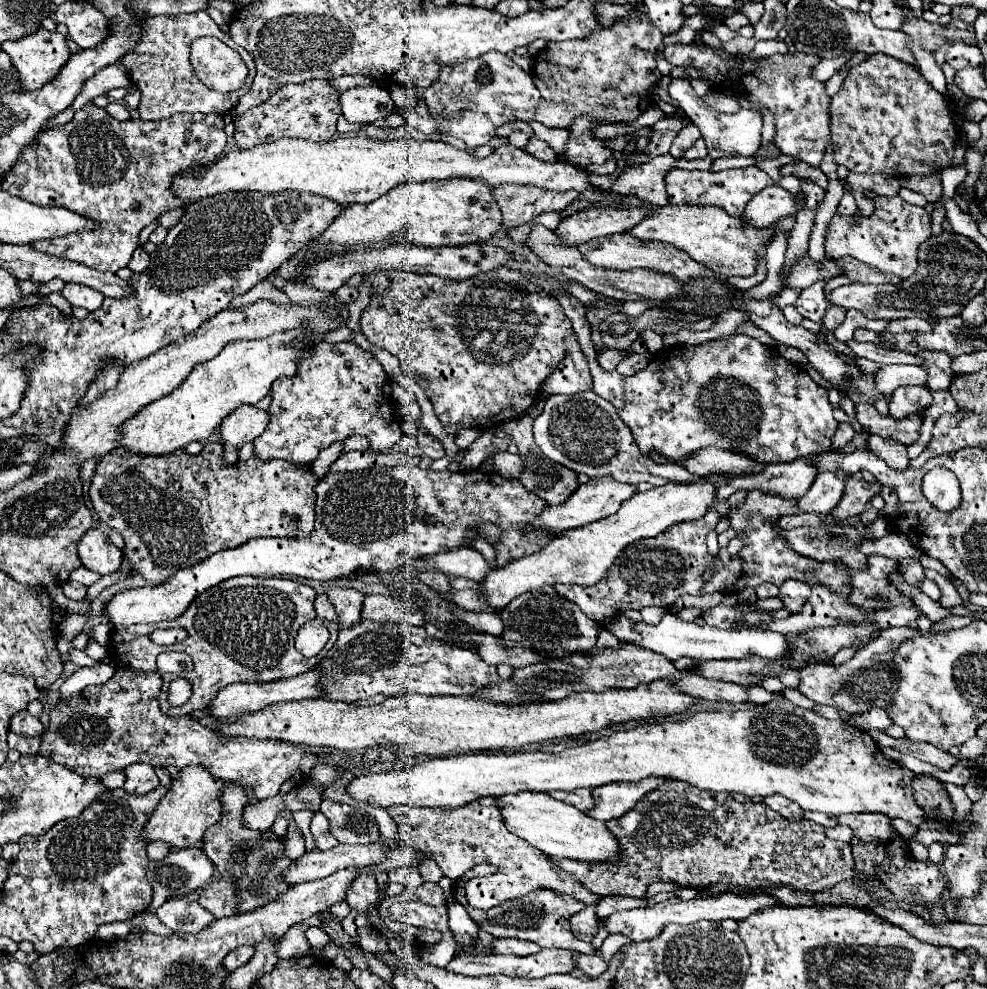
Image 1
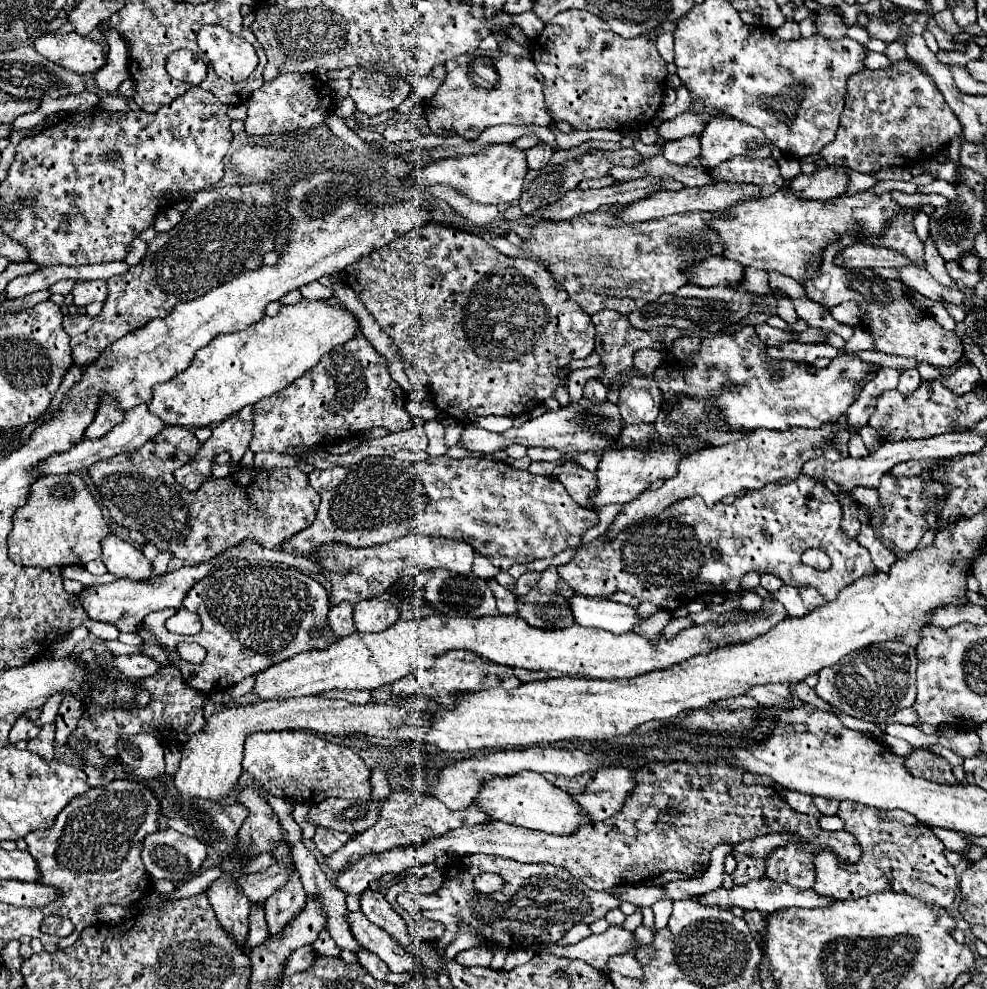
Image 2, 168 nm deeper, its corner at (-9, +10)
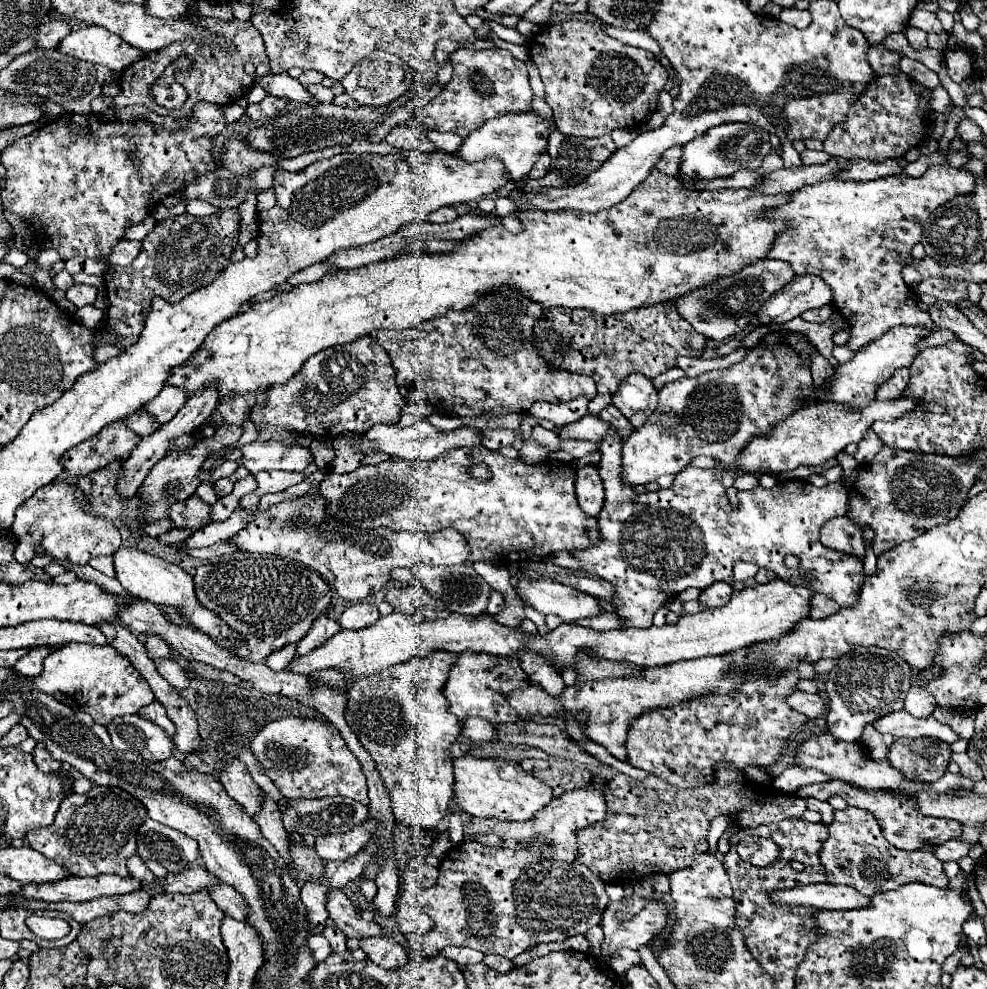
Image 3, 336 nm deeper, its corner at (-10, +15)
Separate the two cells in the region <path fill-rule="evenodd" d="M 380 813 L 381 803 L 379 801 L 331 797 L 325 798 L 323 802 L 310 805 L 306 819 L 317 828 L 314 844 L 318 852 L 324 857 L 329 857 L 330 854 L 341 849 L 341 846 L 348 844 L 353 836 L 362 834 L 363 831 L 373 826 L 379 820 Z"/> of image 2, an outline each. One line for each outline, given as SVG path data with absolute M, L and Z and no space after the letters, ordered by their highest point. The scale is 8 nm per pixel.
M331 797L310 805L306 819L316 828L327 828L353 837L373 826L380 813L379 801Z
M319 827L315 832L314 844L317 846L318 852L324 857L329 857L330 854L335 853L351 840L350 834Z

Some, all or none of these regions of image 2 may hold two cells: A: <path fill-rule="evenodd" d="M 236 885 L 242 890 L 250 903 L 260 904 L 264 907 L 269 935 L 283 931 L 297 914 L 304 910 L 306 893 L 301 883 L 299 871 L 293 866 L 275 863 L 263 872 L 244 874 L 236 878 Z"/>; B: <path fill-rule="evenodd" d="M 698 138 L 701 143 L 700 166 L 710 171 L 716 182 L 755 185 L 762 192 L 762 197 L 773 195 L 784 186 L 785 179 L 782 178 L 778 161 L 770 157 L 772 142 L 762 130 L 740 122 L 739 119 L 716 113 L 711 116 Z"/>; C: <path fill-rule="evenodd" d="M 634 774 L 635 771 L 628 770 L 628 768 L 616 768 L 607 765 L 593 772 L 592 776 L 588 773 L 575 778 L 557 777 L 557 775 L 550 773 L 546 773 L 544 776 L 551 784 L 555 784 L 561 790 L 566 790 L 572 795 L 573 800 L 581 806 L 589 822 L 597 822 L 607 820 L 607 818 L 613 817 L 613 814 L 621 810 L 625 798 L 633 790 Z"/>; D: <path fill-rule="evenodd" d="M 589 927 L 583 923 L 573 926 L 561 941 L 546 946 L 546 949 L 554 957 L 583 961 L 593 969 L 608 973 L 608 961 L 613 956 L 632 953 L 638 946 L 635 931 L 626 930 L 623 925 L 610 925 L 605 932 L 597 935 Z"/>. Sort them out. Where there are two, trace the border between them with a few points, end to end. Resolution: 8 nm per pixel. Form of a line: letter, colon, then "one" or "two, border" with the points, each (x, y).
A: two, border (293, 867), (284, 884), (263, 905)
B: two, border (770, 157), (748, 158), (745, 156), (734, 156), (709, 170)
C: two, border (591, 776), (584, 785), (584, 790), (572, 795)
D: two, border (591, 932), (577, 943), (566, 946), (554, 944)

